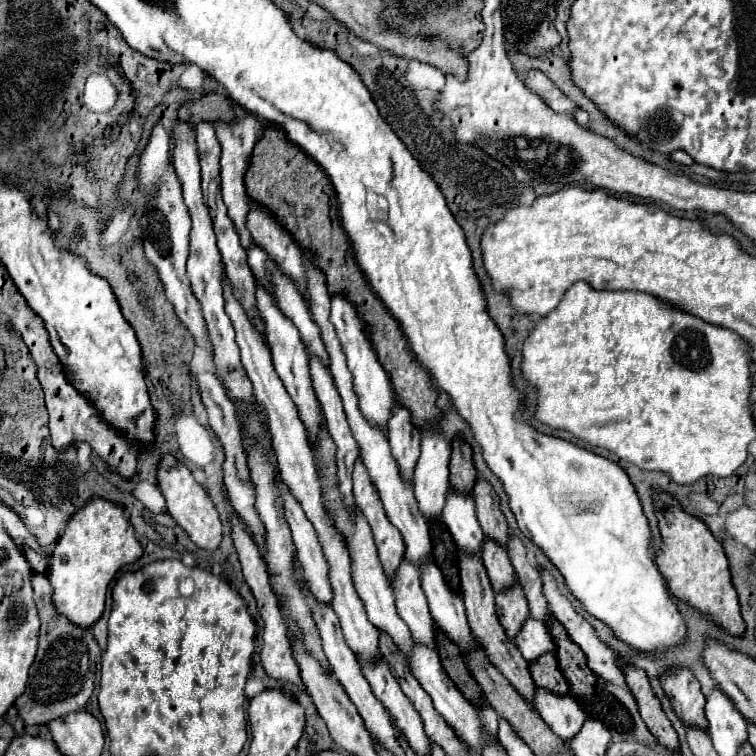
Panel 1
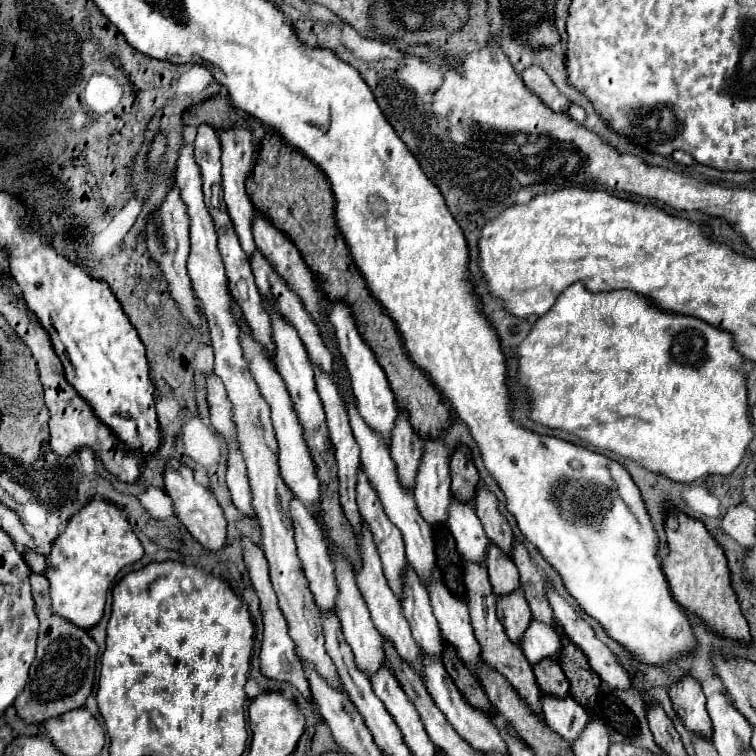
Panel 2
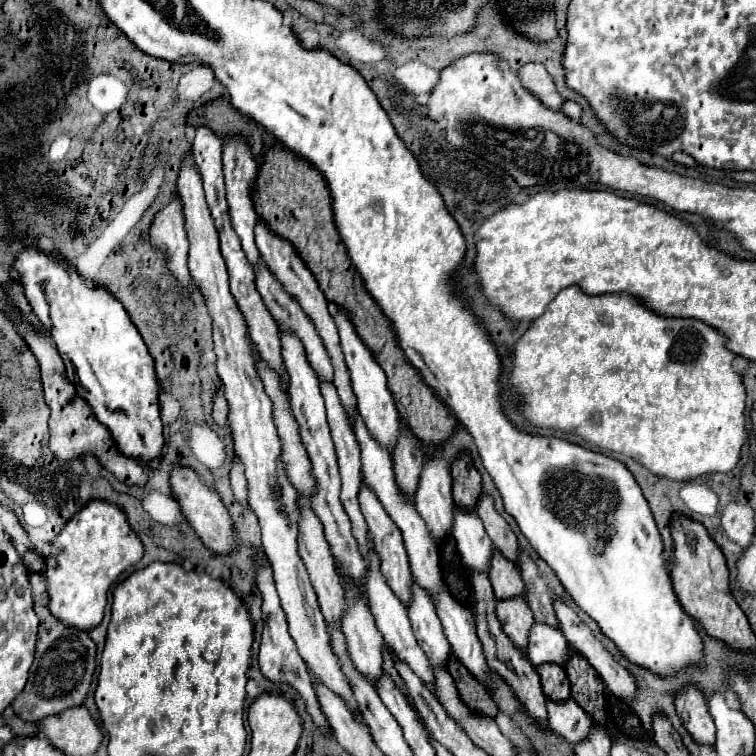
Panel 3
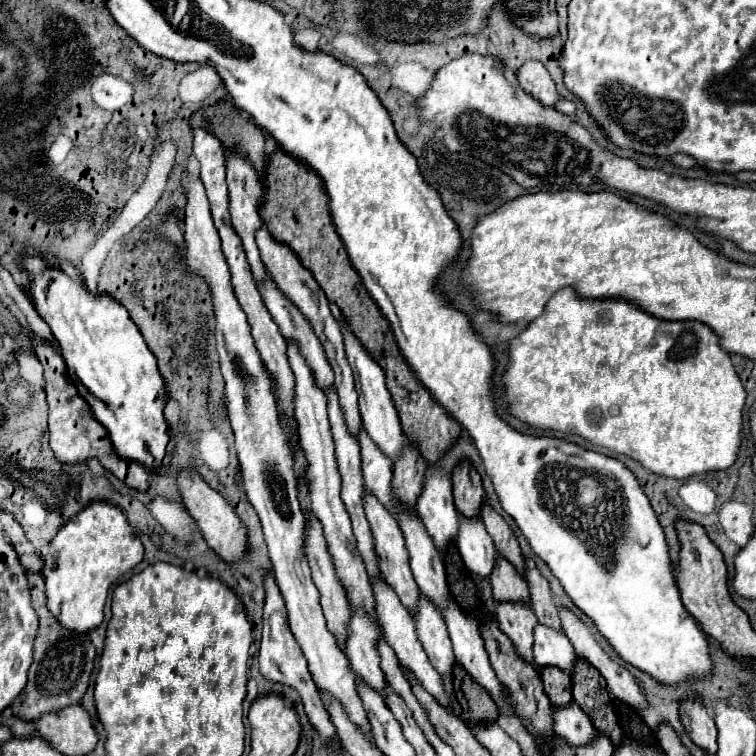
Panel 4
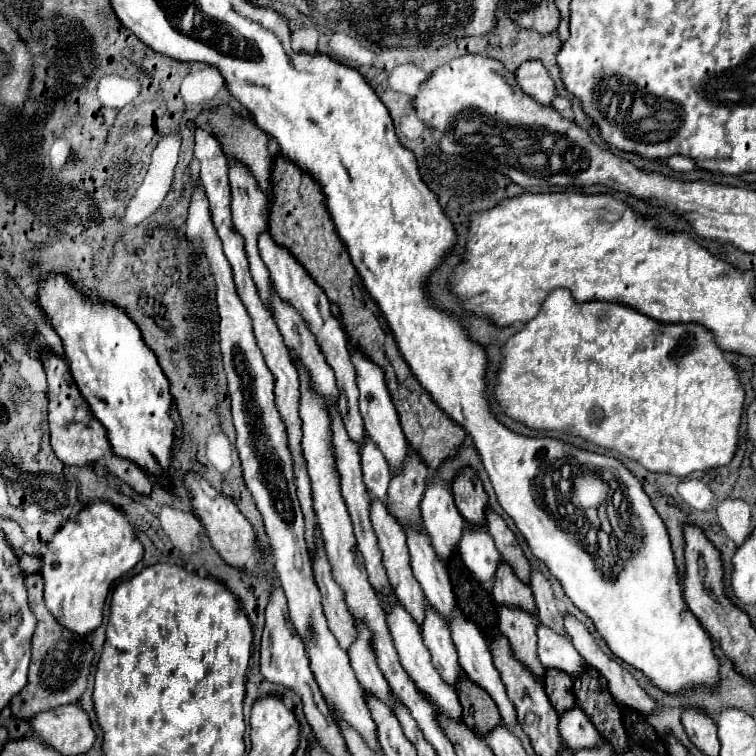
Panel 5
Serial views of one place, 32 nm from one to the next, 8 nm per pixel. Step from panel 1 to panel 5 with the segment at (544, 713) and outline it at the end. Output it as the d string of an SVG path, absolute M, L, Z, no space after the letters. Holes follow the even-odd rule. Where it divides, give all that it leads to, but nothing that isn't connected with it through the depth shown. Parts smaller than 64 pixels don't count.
M578 706L570 708L566 714L558 714L558 728L564 744L568 744L570 750L594 748L602 740L598 730L590 724L588 716L584 716Z

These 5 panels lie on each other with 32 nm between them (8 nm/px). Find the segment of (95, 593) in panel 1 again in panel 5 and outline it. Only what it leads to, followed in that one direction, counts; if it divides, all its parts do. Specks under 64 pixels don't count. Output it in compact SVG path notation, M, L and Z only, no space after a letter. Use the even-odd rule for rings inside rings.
M96 502L86 506L74 520L68 520L48 542L48 552L42 556L42 578L44 578L44 598L46 606L52 612L52 616L68 630L78 634L90 634L102 624L102 608L104 600L108 596L108 590L114 580L118 580L122 574L132 570L142 560L144 548L140 540L136 538L132 526L128 524L126 516L108 502Z

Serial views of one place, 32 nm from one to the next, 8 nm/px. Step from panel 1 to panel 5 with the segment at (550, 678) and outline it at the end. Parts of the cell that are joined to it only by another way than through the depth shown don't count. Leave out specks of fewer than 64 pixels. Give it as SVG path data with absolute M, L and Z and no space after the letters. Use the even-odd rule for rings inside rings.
M548 668L546 674L544 674L544 690L552 702L552 706L556 708L556 712L564 712L568 708L572 708L576 702L574 702L574 694L572 694L572 686L574 686L574 678L560 672L560 670L554 670L554 668Z

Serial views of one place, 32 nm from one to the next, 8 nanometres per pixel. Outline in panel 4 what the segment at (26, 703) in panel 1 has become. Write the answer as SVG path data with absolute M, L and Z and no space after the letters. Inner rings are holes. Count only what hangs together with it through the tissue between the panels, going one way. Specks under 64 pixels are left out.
M28 574L28 586L32 594L32 608L36 610L40 618L40 630L36 634L34 642L34 662L28 672L28 684L16 696L12 702L12 712L28 722L38 720L42 714L48 712L58 712L60 708L80 704L86 688L90 684L90 676L94 670L94 656L96 648L88 634L72 632L64 626L60 626L48 612L46 608L46 590L44 590L44 578L42 574Z

